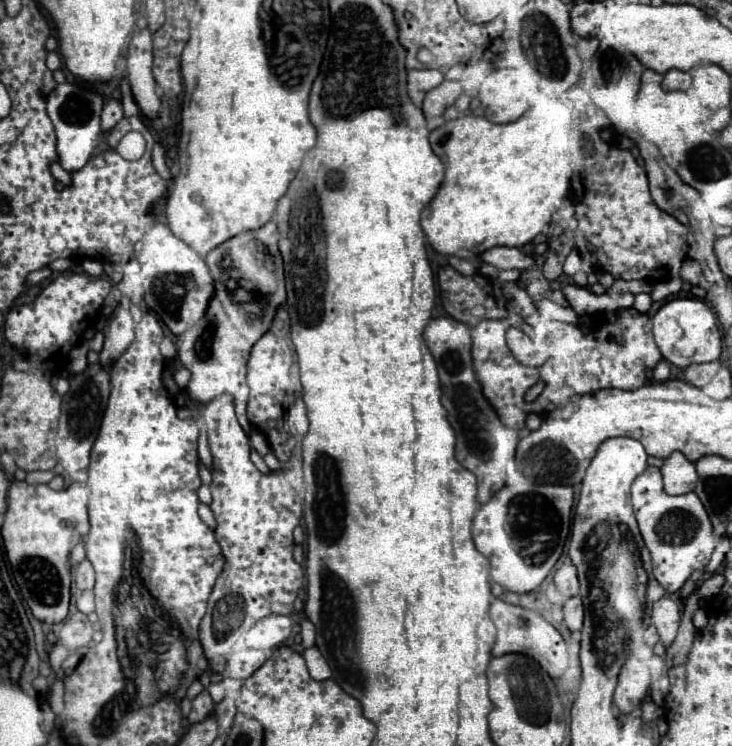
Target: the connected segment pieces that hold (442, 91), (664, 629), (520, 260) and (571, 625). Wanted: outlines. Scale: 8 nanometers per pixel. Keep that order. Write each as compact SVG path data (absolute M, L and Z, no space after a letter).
M441 82L435 86L435 90L427 92L427 98L423 100L423 114L429 116L441 116L447 106L451 106L457 96L461 96L463 88L457 82Z
M663 596L653 604L653 624L661 636L661 642L665 646L669 646L675 640L677 628L679 628L679 620L681 620L681 612L679 606L669 598Z
M495 246L491 250L485 250L483 254L479 254L481 262L487 262L499 270L525 270L533 264L531 256L525 256L519 248L509 248L509 246Z
M581 596L569 598L563 604L563 612L565 612L565 624L569 630L581 630L583 626L583 602Z

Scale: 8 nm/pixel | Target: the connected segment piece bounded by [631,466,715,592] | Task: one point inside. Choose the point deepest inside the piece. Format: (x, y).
(677, 531)

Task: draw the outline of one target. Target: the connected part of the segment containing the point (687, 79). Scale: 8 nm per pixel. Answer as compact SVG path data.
M669 70L663 78L663 90L671 92L671 90L689 90L693 84L691 74L681 72L681 70Z

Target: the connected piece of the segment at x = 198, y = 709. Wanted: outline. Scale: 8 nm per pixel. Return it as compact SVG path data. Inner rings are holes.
M203 690L201 694L195 696L193 700L193 710L189 714L189 722L201 722L209 712L213 712L213 700L211 700L211 694L207 690Z

